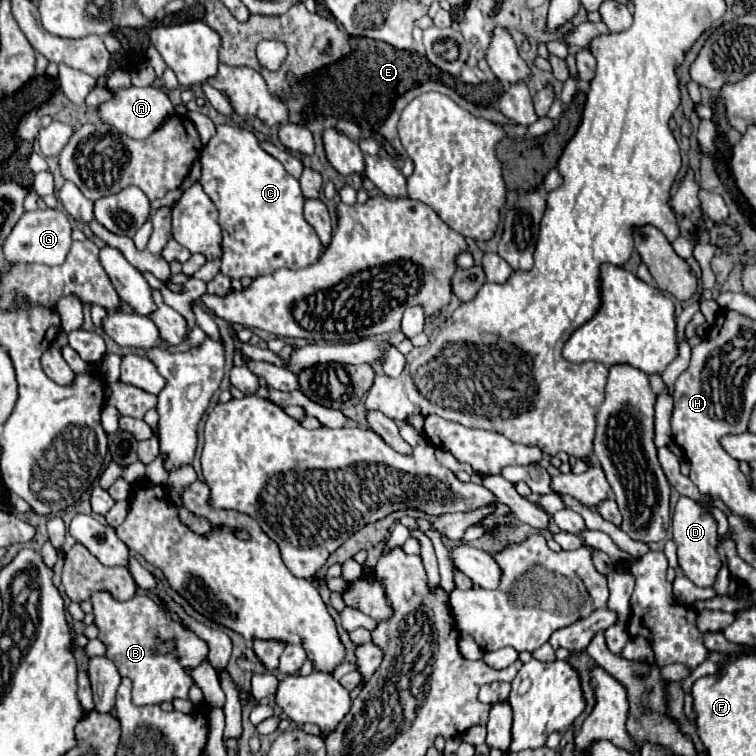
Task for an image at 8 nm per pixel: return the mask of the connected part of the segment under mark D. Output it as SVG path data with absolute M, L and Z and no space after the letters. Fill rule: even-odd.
M680 497L672 515L672 533L674 543L678 545L678 565L682 573L698 587L712 587L722 567L722 561L716 553L716 521L708 513L708 509L700 507L688 497Z

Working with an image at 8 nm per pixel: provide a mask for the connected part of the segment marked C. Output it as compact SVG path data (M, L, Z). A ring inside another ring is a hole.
M218 125L216 135L202 149L200 161L202 161L200 183L220 213L220 227L224 237L222 241L224 255L220 265L222 275L230 279L242 279L242 277L256 279L266 273L274 273L276 269L282 267L298 269L318 261L322 253L322 243L314 227L304 219L304 211L302 211L304 195L298 179L294 179L278 159L262 151L252 131L234 125Z

